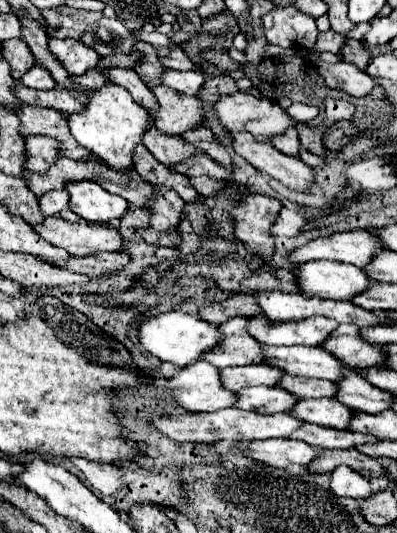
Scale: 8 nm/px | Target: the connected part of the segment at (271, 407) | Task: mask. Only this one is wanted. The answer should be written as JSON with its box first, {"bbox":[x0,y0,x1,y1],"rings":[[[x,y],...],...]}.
{"bbox":[235,385,299,413],"rings":[[[259,385],[259,387],[245,387],[239,391],[239,401],[235,407],[239,409],[251,409],[259,413],[281,413],[291,411],[295,403],[299,401],[297,395],[291,395],[287,389],[279,385]]]}

